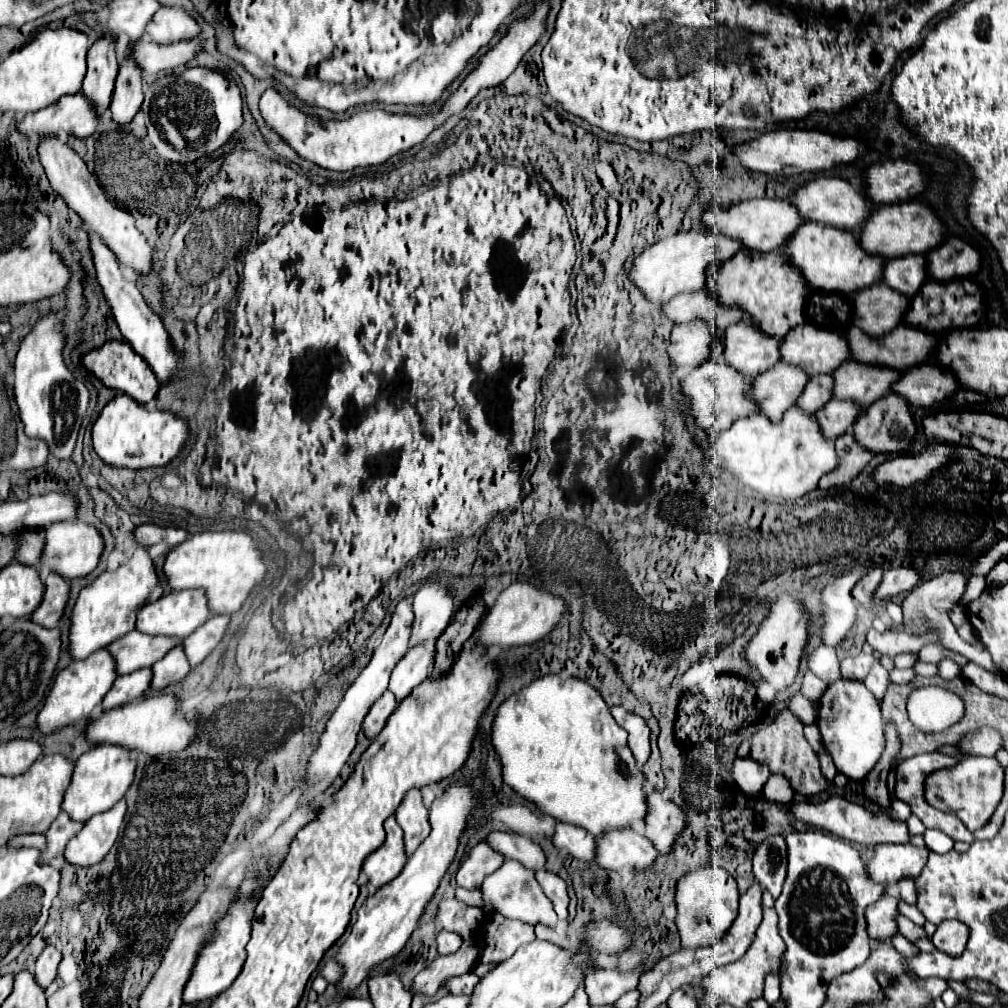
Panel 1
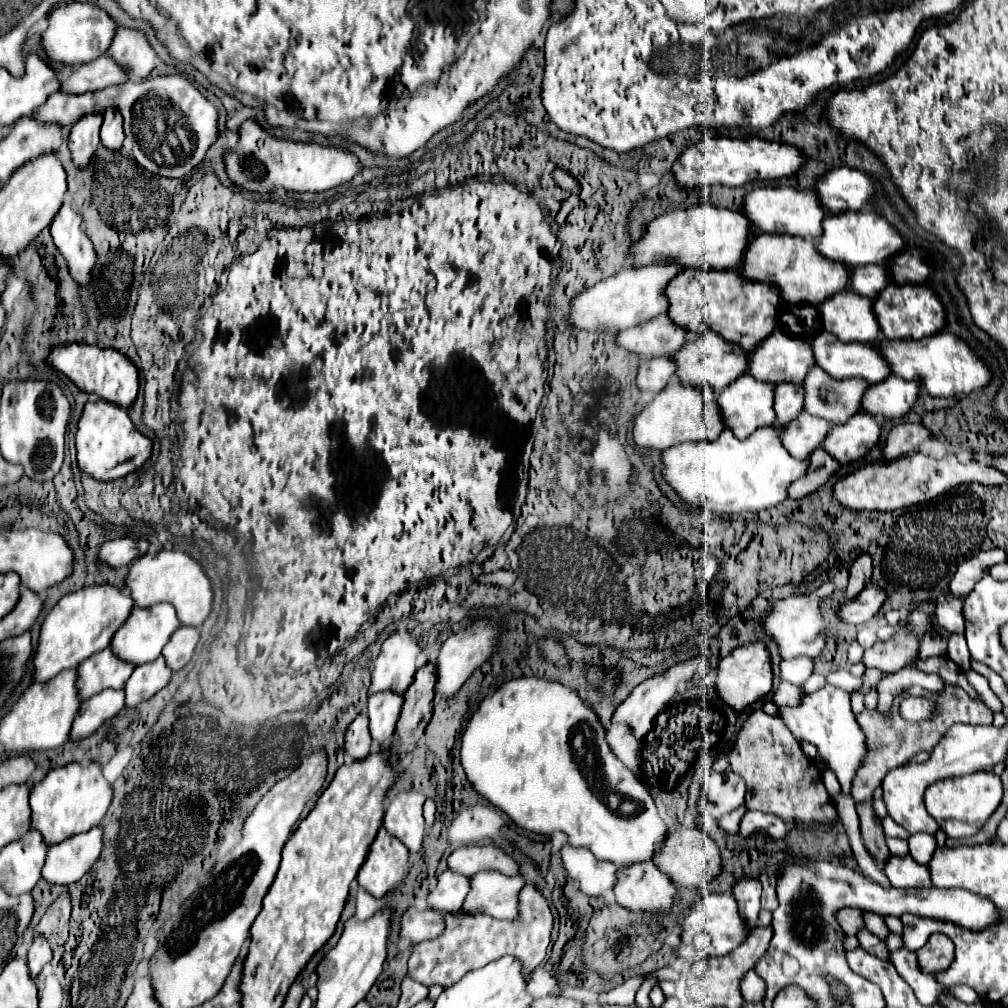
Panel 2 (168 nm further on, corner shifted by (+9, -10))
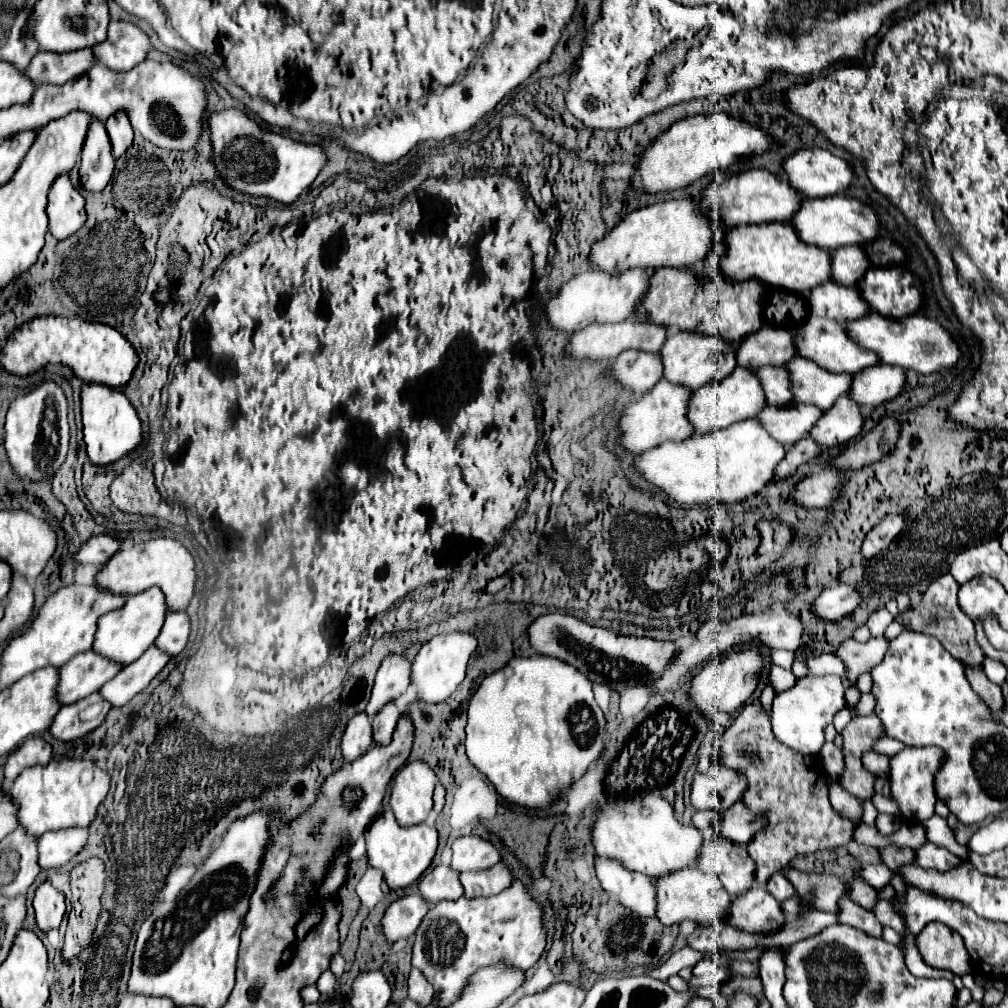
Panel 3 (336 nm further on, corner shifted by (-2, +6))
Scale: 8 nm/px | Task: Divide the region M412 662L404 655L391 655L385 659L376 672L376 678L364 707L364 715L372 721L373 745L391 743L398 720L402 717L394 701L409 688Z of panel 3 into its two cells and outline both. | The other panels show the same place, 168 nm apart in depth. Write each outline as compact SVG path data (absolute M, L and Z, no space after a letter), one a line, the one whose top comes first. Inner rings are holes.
M391 655L383 659L379 671L376 672L372 694L364 707L364 715L367 715L371 721L381 708L394 703L396 698L409 688L411 665L412 662L404 655Z
M390 703L381 708L378 715L372 720L373 745L381 746L391 743L393 732L398 720L402 717L395 703Z

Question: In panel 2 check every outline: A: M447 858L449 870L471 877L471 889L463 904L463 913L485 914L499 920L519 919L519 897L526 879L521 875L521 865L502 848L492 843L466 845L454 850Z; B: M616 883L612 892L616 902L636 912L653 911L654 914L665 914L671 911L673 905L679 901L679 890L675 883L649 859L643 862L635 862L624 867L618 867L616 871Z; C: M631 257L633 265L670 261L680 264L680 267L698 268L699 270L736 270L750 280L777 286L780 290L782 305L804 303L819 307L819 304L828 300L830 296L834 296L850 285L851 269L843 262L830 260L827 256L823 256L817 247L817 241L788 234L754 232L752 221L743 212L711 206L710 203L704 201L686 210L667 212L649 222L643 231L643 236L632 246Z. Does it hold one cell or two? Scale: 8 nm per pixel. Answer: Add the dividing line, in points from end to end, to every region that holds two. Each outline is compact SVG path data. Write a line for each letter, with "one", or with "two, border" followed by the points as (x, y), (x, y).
A: two, border (520, 875), (506, 875), (495, 870), (483, 870), (478, 871), (471, 877)
B: one
C: two, border (754, 232), (750, 237), (750, 242), (743, 256), (739, 271)

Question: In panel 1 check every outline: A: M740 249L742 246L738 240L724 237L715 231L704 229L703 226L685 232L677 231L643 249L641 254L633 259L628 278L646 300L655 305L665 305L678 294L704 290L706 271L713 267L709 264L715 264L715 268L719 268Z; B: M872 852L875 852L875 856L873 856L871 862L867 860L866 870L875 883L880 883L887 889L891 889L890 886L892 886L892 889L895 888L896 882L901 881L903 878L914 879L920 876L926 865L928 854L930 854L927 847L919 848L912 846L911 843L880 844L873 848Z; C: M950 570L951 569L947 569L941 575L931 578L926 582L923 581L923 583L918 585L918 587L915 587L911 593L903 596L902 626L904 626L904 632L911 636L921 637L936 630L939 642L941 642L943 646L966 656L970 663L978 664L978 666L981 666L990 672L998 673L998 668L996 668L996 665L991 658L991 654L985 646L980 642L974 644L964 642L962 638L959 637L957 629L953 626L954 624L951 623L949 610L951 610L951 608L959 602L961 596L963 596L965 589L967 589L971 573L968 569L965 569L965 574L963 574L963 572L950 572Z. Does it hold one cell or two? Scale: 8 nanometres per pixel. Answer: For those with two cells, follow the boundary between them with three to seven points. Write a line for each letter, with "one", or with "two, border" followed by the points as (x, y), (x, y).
A: one
B: one
C: one

